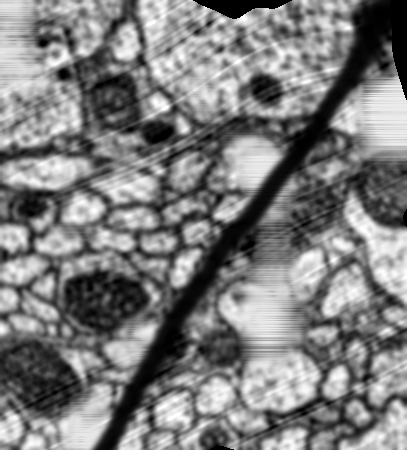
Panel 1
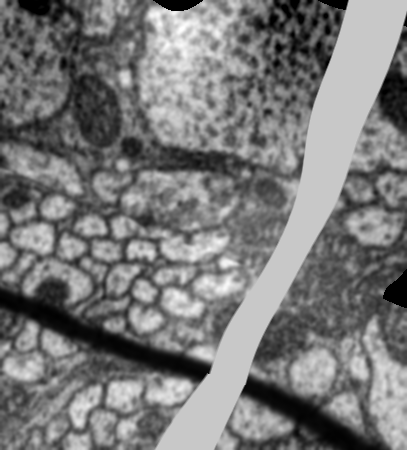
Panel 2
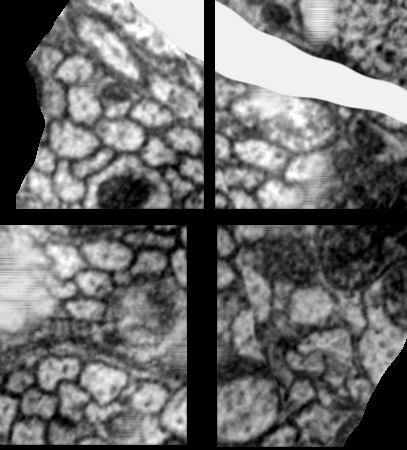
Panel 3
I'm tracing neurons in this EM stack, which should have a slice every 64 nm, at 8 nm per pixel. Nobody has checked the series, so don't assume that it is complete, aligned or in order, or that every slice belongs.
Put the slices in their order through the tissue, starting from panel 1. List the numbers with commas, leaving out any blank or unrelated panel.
1, 3, 2

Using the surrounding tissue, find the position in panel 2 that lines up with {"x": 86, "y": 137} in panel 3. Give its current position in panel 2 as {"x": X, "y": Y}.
{"x": 8, "y": 250}

